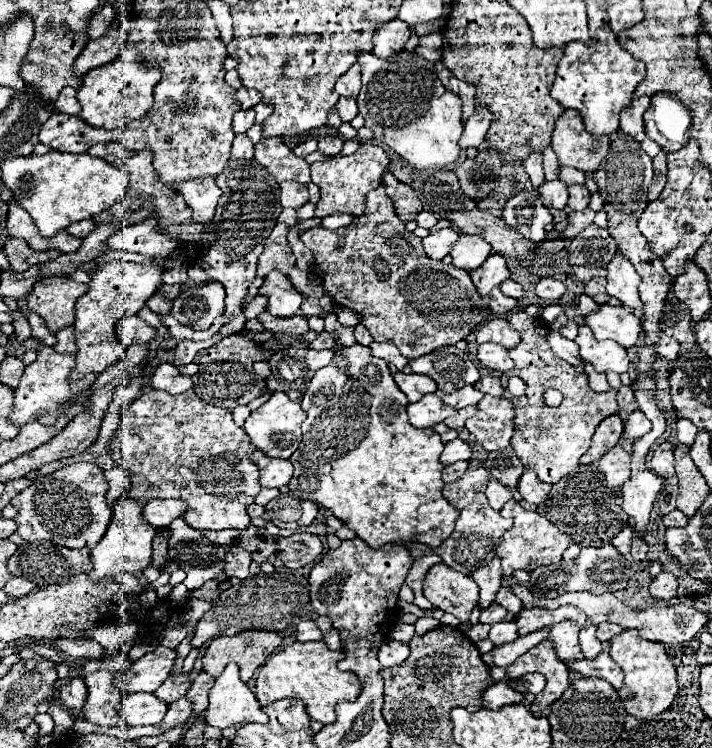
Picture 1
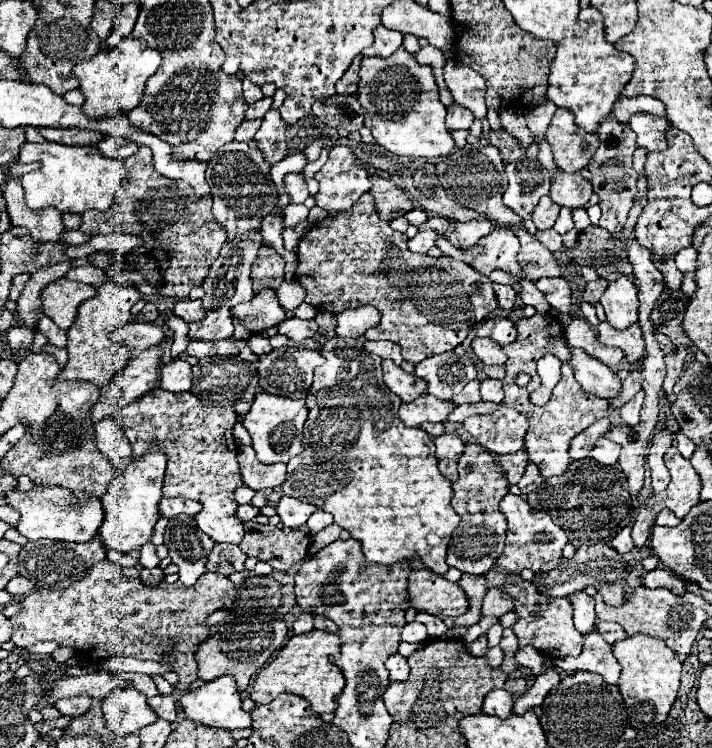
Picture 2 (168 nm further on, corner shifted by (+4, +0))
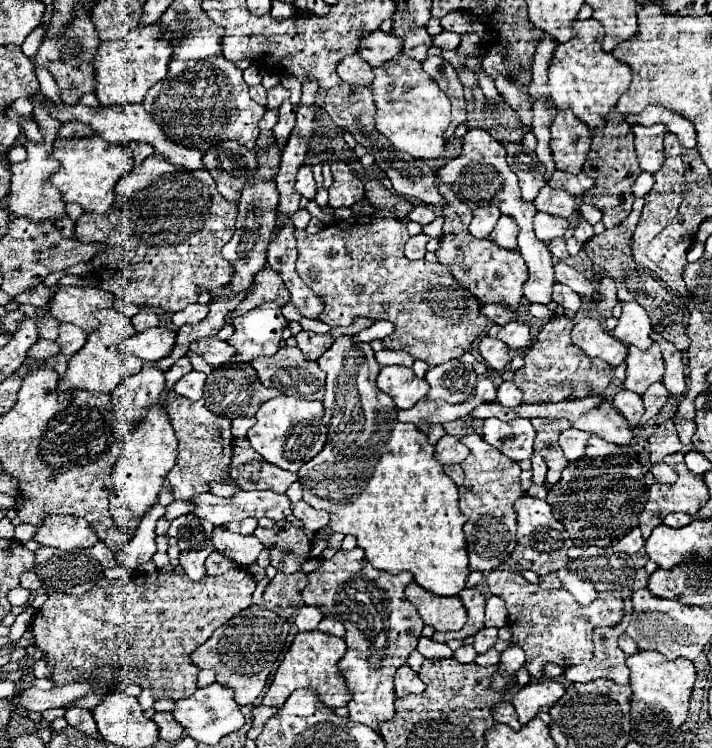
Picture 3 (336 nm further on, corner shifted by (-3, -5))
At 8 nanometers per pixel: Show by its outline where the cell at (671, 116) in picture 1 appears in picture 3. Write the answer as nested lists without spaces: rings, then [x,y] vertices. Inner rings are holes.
[[[662,123],[650,125],[650,127],[632,125],[632,133],[634,133],[634,147],[636,147],[640,169],[646,173],[656,173],[664,163],[662,139],[664,139],[666,127],[662,127]]]

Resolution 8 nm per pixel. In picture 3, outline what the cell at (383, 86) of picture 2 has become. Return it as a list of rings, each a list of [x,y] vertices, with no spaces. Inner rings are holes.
[[[398,55],[390,63],[376,67],[370,89],[376,107],[376,129],[398,151],[406,151],[416,159],[436,159],[444,155],[444,131],[450,123],[450,99],[422,71],[422,65],[416,59]]]

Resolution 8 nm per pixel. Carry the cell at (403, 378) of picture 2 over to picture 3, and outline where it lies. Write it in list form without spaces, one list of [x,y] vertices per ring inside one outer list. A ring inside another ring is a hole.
[[[382,367],[378,373],[378,389],[394,399],[396,409],[410,409],[426,397],[428,383],[418,379],[408,367]]]

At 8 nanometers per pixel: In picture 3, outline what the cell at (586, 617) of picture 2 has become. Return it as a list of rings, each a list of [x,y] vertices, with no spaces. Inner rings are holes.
[[[564,567],[564,569],[558,569],[556,571],[556,575],[558,575],[558,579],[562,581],[562,587],[564,589],[568,589],[574,597],[576,597],[576,601],[580,603],[580,605],[590,605],[596,597],[598,597],[598,593],[596,593],[596,589],[594,589],[594,585],[590,585],[586,579],[582,579],[582,577],[578,577],[574,571],[570,571],[568,567]]]

